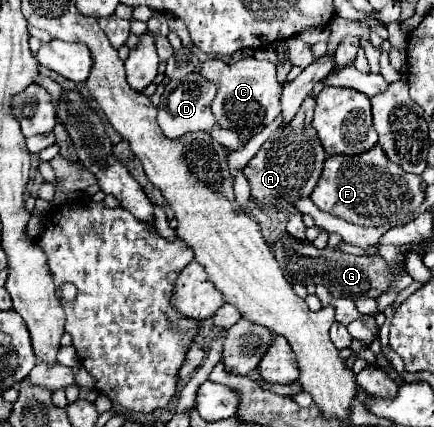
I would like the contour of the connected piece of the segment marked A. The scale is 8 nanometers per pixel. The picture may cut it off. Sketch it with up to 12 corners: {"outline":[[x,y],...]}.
{"outline":[[314,96],[246,166],[262,204],[310,196],[326,152]]}

